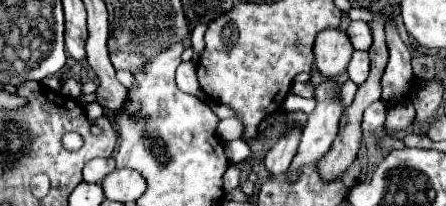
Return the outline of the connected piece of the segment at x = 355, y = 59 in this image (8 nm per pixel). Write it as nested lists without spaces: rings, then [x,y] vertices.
[[[354,51],[350,65],[348,65],[348,75],[356,85],[362,85],[368,77],[370,71],[370,57],[368,51]]]

